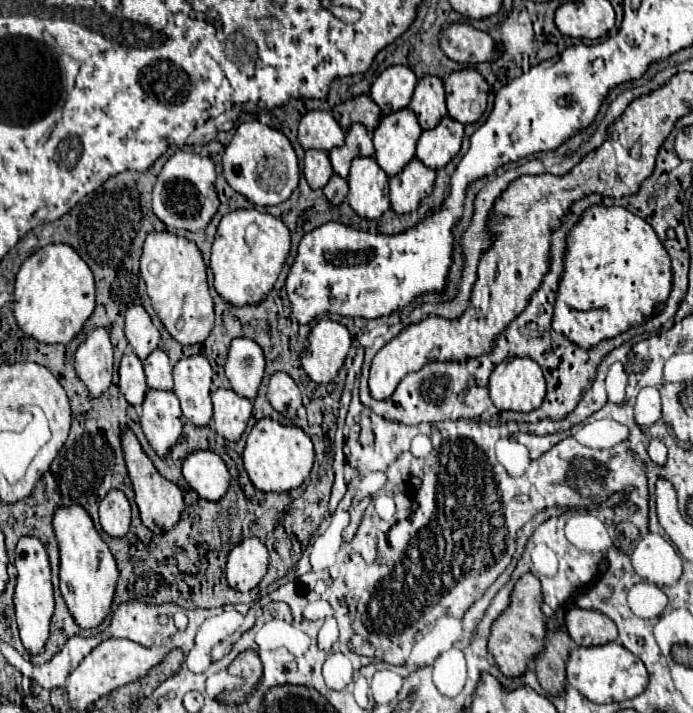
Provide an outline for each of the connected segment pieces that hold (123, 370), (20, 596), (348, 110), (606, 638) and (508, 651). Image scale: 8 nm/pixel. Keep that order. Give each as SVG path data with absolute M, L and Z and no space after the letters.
M126 351L120 363L120 391L124 393L126 401L136 407L144 401L148 385L142 369L142 361L136 359L136 353Z
M22 537L16 545L16 561L14 567L18 571L16 577L16 593L14 593L14 607L16 607L16 621L20 639L30 655L38 655L44 651L44 645L50 635L50 619L54 613L54 593L50 581L50 563L44 545L38 539Z
M360 95L334 107L332 115L344 131L348 131L354 123L362 123L368 129L368 133L372 133L380 123L380 107L376 107L376 103L372 103L368 95Z
M572 607L566 613L566 629L578 647L606 645L618 637L616 625L610 617L580 607Z
M524 575L512 591L512 603L508 611L504 611L504 615L500 615L500 619L496 619L496 623L492 625L492 635L488 641L488 651L494 657L502 675L520 677L526 671L528 663L544 651L546 623L540 605L542 605L542 587L538 577Z

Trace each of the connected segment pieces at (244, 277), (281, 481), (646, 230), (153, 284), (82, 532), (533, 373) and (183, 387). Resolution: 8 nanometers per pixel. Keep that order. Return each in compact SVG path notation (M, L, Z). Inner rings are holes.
M238 209L228 213L218 225L210 257L210 269L214 273L216 293L234 307L262 303L272 291L284 267L288 251L290 251L290 231L280 219L268 213L260 213L258 209ZM254 223L258 227L258 233L254 245L250 247L250 243L246 241L246 229Z
M266 417L252 427L242 457L244 457L244 469L258 491L286 493L290 489L300 487L304 479L310 475L314 463L314 447L310 437L302 429L280 425L278 421Z
M596 205L584 213L584 219L580 219L580 223L568 235L564 279L560 281L552 327L580 349L592 349L600 341L618 337L630 327L642 325L652 315L658 315L664 309L670 291L672 291L670 257L660 239L656 237L656 233L652 231L652 227L624 207Z
M154 231L144 243L140 273L146 283L152 307L166 331L182 347L206 341L214 327L214 305L208 291L206 265L200 251L196 251L196 245L170 231Z
M60 507L54 515L54 533L60 545L60 591L70 615L82 629L98 627L110 613L118 583L116 561L102 541L84 507Z
M510 359L496 365L490 375L490 397L500 411L538 409L546 397L540 365L532 359Z
M194 355L188 359L182 359L174 365L174 393L180 399L182 415L190 425L206 427L212 417L212 403L210 403L210 391L212 391L212 367L202 355Z

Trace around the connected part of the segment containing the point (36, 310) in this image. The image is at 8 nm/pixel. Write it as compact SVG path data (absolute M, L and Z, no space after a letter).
M66 243L42 247L22 263L16 275L14 317L18 327L38 343L72 343L90 319L94 305L96 293L92 271Z

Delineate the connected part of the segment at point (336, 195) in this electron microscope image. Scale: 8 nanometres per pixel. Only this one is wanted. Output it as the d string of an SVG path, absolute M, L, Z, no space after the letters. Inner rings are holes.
M332 175L332 179L324 187L324 195L332 205L340 205L348 195L348 183L344 179L340 179L338 175Z

